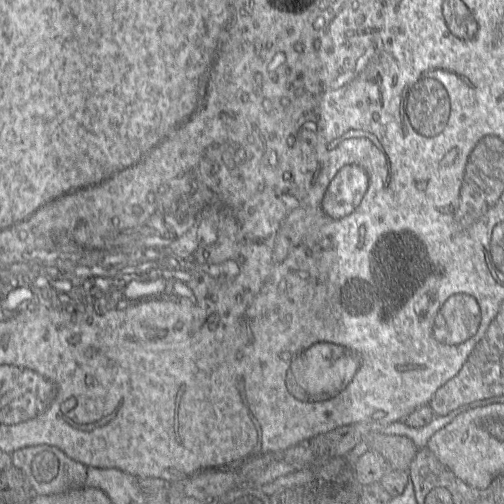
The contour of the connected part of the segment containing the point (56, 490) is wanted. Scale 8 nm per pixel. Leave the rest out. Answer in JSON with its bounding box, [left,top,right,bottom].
[11,445,87,495]

